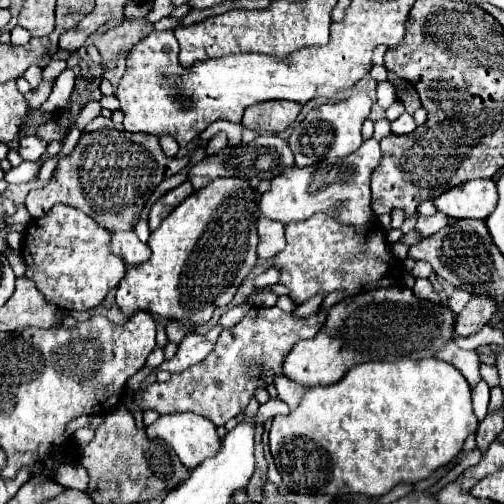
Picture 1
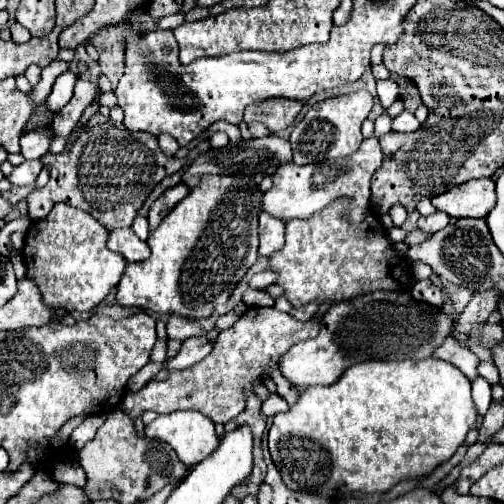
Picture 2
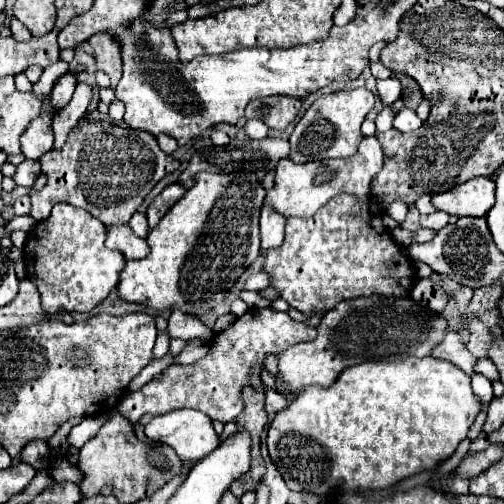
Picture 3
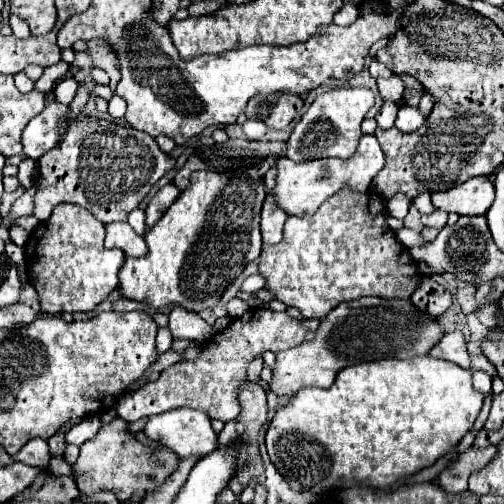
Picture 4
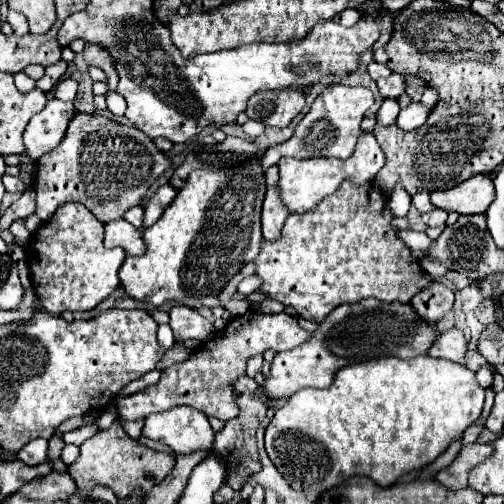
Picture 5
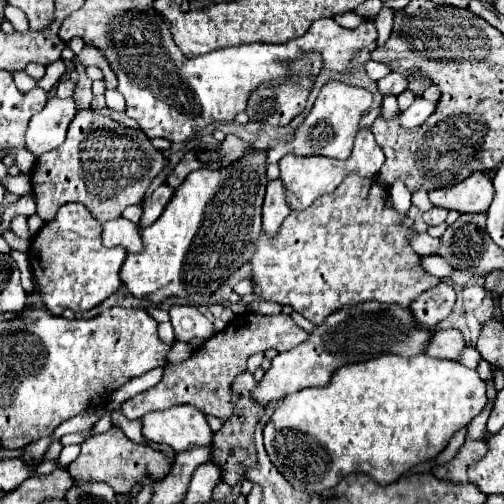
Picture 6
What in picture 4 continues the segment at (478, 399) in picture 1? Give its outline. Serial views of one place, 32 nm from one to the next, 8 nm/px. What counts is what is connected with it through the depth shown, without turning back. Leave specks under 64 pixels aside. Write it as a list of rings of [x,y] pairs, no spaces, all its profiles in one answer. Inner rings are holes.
[[[474,372],[474,388],[480,390],[482,394],[492,392],[492,378],[486,372]]]

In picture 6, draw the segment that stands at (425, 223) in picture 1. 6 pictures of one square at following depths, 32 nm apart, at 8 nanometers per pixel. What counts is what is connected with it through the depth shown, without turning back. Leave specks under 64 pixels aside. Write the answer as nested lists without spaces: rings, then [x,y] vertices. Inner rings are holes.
[[[434,206],[428,212],[424,212],[424,222],[428,226],[438,226],[438,224],[442,224],[446,220],[446,216],[448,216],[448,210],[446,208],[436,208]]]

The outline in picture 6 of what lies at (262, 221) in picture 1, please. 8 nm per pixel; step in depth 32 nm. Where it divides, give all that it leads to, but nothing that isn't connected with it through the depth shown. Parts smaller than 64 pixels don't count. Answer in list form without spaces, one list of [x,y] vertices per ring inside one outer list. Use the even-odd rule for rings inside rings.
[[[278,178],[266,186],[266,198],[264,198],[264,210],[262,210],[264,232],[274,234],[288,214],[290,214],[290,208],[284,196],[284,184]]]

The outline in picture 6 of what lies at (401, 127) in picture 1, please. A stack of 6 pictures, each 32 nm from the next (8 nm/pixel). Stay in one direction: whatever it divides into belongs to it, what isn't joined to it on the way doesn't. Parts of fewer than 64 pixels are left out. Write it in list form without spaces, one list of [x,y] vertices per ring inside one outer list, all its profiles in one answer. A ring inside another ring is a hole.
[[[416,98],[414,104],[402,112],[400,116],[400,124],[406,128],[414,128],[426,122],[428,116],[432,116],[432,112],[436,110],[436,102],[430,102],[426,98]]]

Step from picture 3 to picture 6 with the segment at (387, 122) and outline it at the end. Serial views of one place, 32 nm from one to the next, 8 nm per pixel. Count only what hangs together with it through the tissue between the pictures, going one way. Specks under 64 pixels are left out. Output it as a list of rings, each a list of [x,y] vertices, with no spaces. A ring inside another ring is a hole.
[[[392,94],[382,96],[382,116],[384,116],[384,118],[390,118],[390,116],[394,116],[396,112],[398,112],[396,96],[392,96]]]

